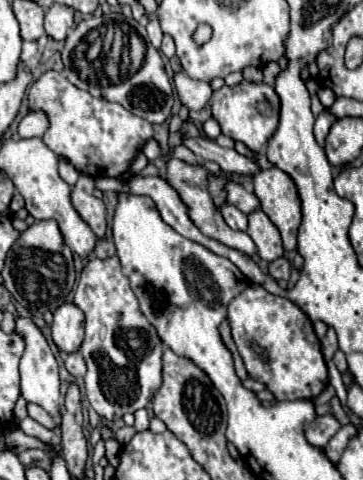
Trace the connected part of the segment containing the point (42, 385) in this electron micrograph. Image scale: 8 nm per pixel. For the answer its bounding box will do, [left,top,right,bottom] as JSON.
[17,318,61,416]

